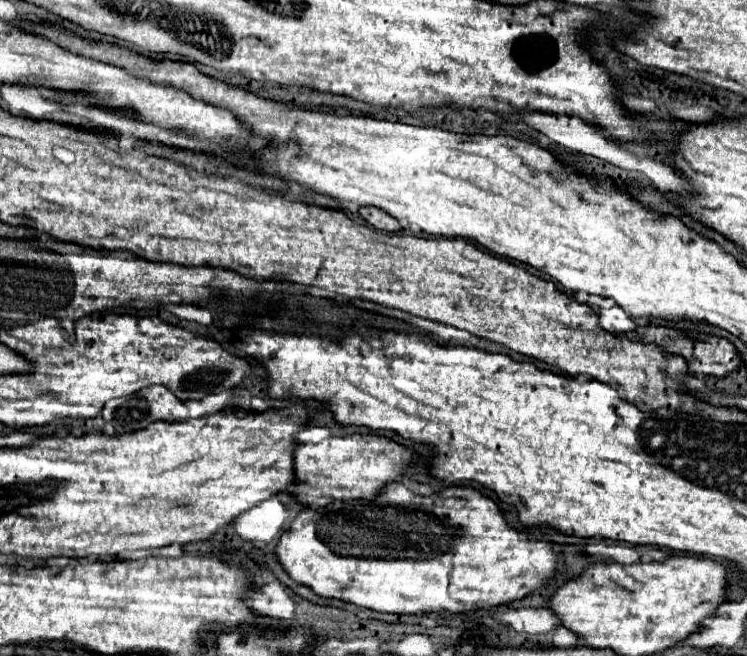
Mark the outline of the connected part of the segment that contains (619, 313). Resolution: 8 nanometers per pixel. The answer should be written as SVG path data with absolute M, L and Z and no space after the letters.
M612 306L608 310L600 310L600 328L616 334L616 332L630 332L636 328L636 324L624 314L624 310L620 310L618 306Z

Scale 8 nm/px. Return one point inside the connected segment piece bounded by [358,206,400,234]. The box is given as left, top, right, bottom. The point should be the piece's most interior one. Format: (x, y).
(382, 221)

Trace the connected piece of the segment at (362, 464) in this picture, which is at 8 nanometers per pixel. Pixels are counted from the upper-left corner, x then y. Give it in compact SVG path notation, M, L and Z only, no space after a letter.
M376 434L332 436L318 444L296 444L296 486L290 488L290 494L308 508L320 508L332 500L374 498L386 484L400 480L414 458L402 444Z

